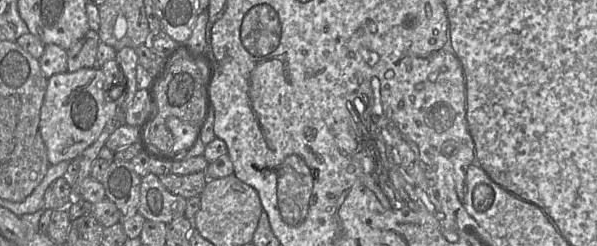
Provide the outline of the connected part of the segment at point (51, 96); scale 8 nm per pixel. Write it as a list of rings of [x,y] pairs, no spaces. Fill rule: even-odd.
[[[100,66],[58,73],[48,78],[40,112],[40,133],[50,165],[76,159],[97,139],[116,113],[116,103],[110,97],[112,90]]]

